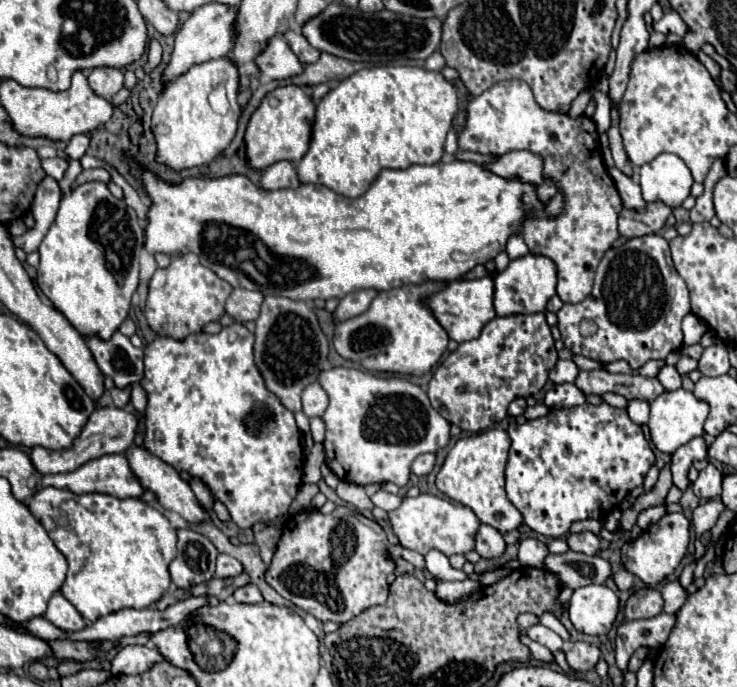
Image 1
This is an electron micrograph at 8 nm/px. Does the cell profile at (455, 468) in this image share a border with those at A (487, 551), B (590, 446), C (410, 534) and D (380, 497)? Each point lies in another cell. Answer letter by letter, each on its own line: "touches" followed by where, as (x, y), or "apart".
A: touches (492, 527)
B: touches (504, 480)
C: touches (471, 509)
D: apart

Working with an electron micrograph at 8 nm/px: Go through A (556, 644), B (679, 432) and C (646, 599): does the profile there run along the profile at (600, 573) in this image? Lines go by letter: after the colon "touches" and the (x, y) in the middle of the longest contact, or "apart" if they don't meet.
A: apart
B: apart
C: apart

